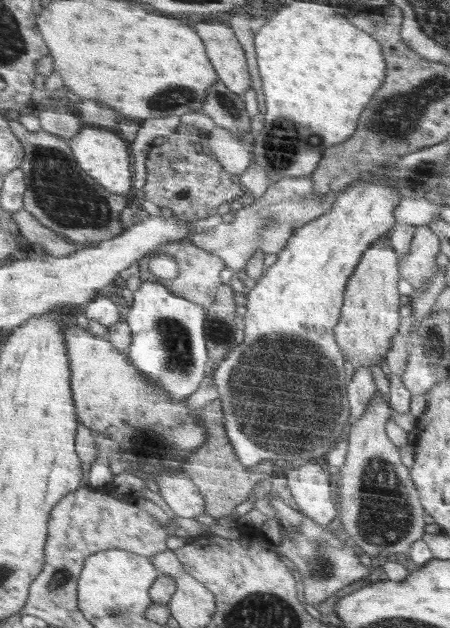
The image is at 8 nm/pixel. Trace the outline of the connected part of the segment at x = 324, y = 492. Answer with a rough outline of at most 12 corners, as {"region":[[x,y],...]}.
{"region":[[315,461],[288,475],[295,508],[327,525],[337,515],[327,471]]}

